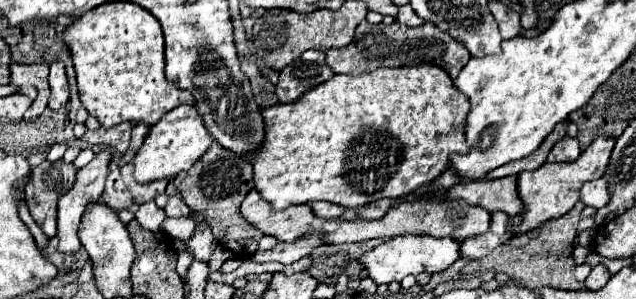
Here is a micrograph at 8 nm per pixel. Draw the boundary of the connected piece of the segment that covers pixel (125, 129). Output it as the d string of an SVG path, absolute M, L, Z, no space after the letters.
M119 123L117 127L105 129L99 127L95 131L87 131L83 135L83 141L89 145L109 145L121 153L125 153L129 149L129 141L131 141L131 123Z

